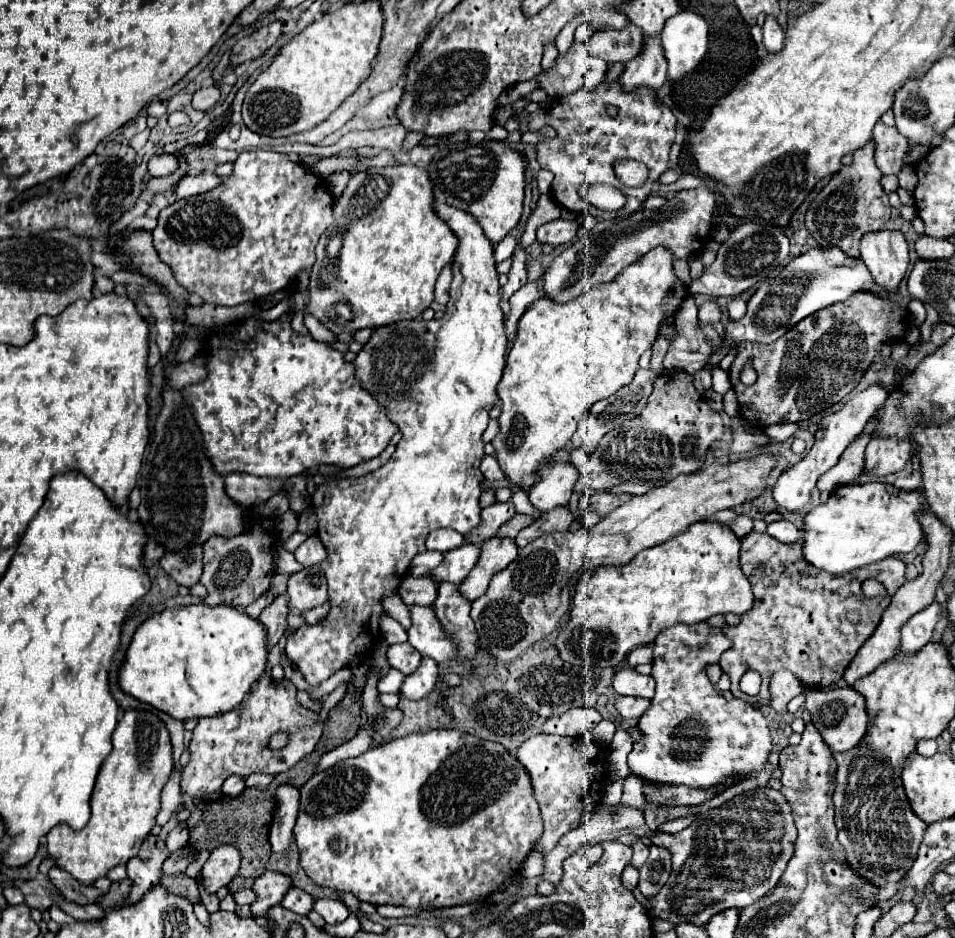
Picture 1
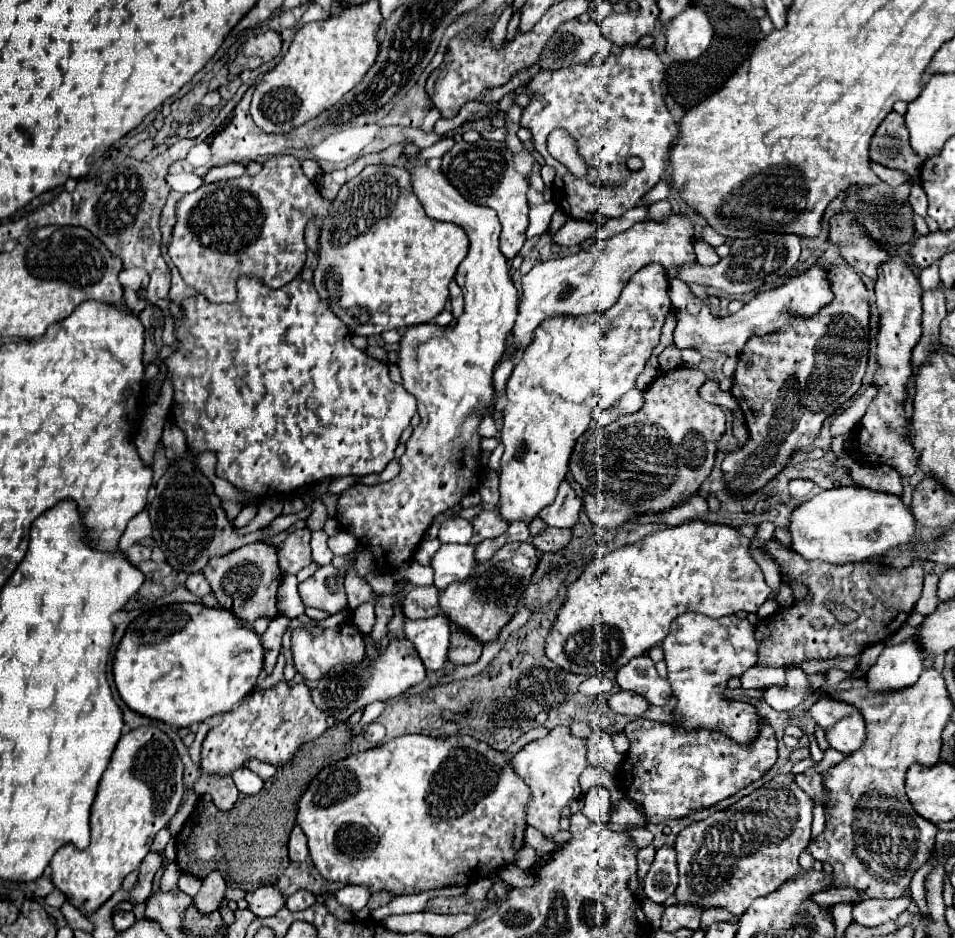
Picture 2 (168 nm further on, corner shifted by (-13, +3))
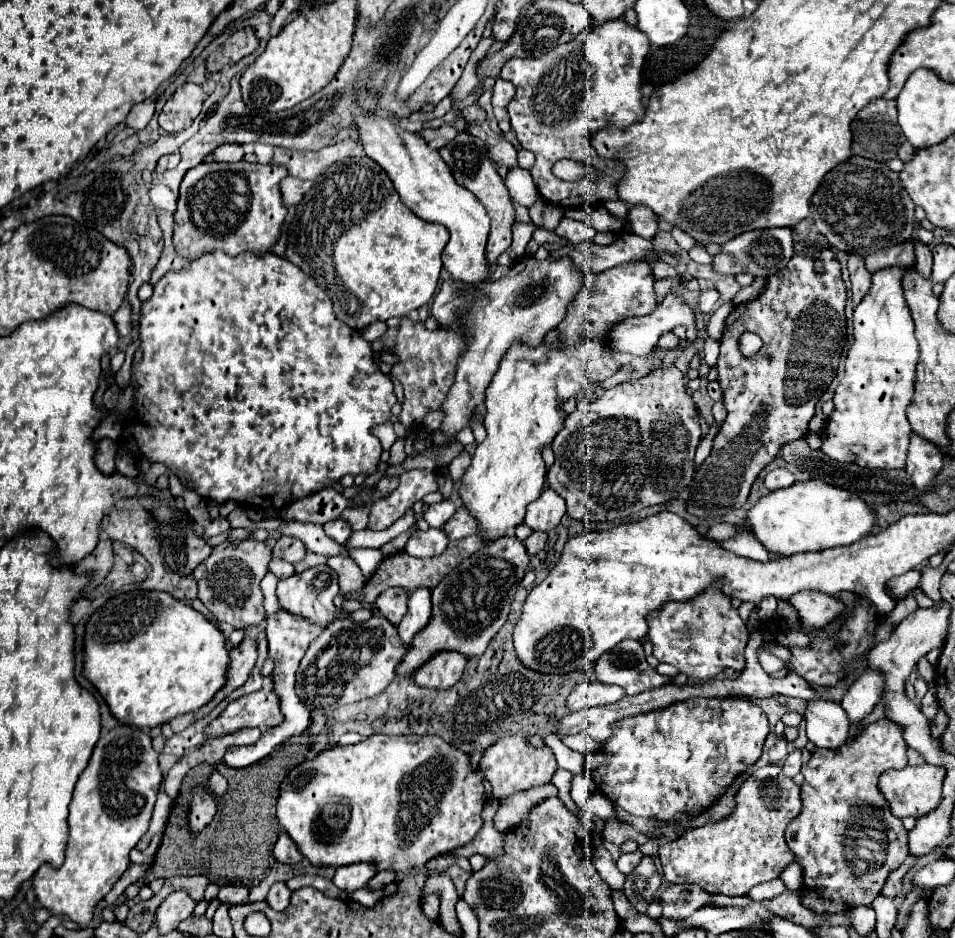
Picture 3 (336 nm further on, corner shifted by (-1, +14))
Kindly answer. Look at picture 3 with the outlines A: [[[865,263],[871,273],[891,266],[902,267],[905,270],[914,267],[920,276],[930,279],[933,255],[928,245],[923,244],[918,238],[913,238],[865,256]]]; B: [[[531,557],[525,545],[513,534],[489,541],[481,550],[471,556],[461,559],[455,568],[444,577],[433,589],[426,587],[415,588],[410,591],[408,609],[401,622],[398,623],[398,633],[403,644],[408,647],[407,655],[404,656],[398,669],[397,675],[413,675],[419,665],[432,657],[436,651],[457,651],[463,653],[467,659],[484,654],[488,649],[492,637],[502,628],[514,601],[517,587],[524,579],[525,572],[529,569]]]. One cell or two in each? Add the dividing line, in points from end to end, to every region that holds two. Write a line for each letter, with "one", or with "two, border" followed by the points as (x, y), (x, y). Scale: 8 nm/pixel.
A: two, border (914, 238), (916, 243), (915, 259), (912, 266)
B: two, border (431, 589), (429, 621), (414, 637), (410, 647)

